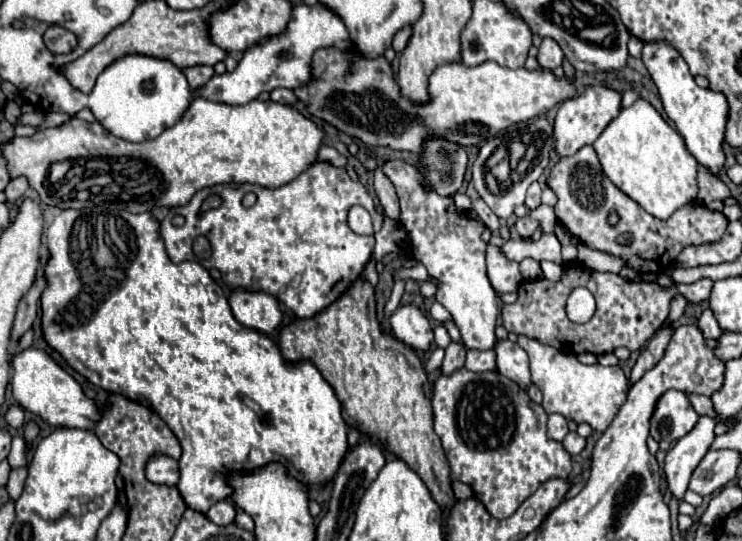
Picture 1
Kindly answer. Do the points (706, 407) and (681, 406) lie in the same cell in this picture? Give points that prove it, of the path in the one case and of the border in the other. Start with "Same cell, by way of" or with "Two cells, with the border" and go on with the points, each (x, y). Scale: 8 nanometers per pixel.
Two cells, with the border (687, 394), (689, 401), (691, 401), (691, 405), (693, 405), (693, 409), (695, 409), (695, 411), (700, 416)

